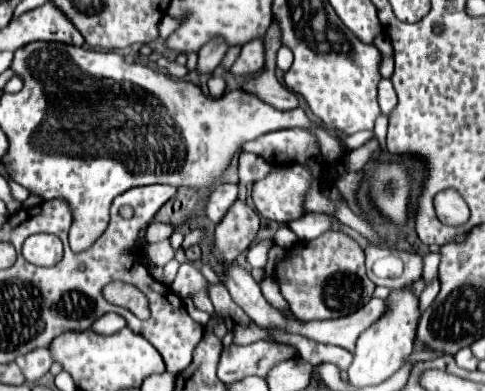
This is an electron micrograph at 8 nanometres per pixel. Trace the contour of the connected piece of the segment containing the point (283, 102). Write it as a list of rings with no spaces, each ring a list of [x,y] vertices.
[[[270,25],[266,41],[268,41],[268,49],[266,49],[264,71],[258,77],[248,78],[241,88],[246,93],[258,97],[258,99],[264,99],[264,103],[268,103],[276,109],[282,109],[282,111],[294,109],[294,107],[298,107],[298,97],[292,91],[286,91],[286,87],[280,85],[276,75],[274,75],[274,57],[276,57],[276,51],[280,47],[276,25]]]

